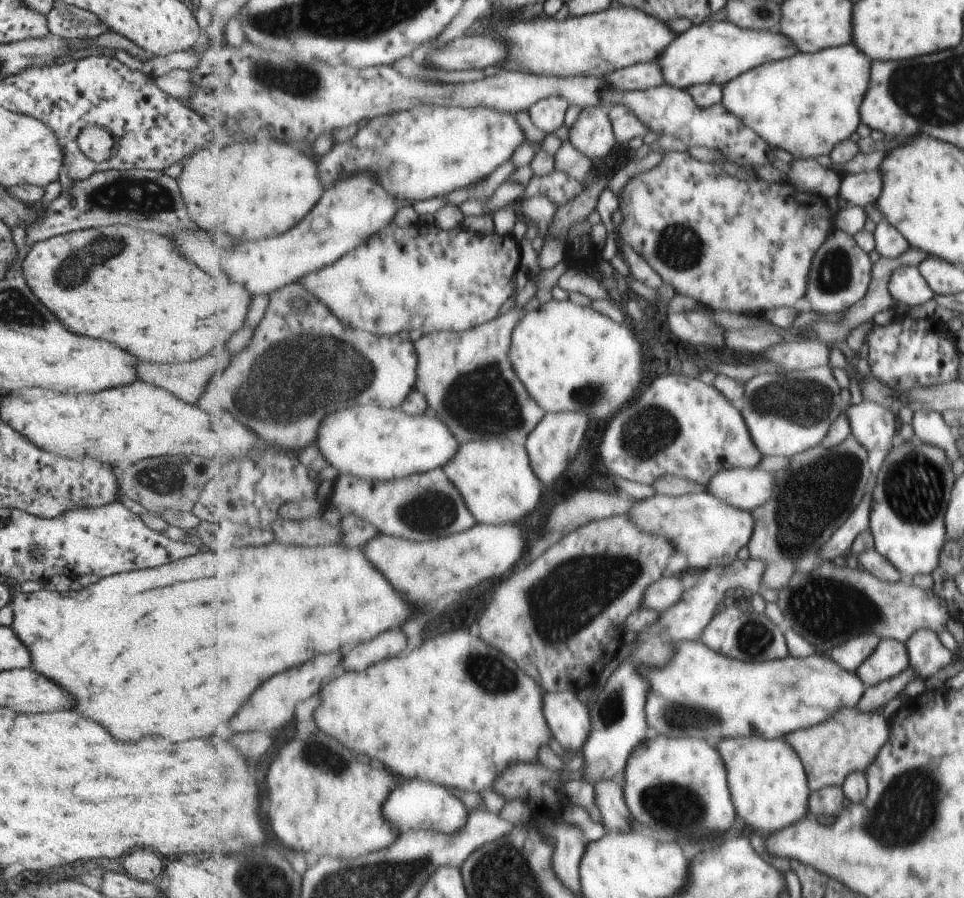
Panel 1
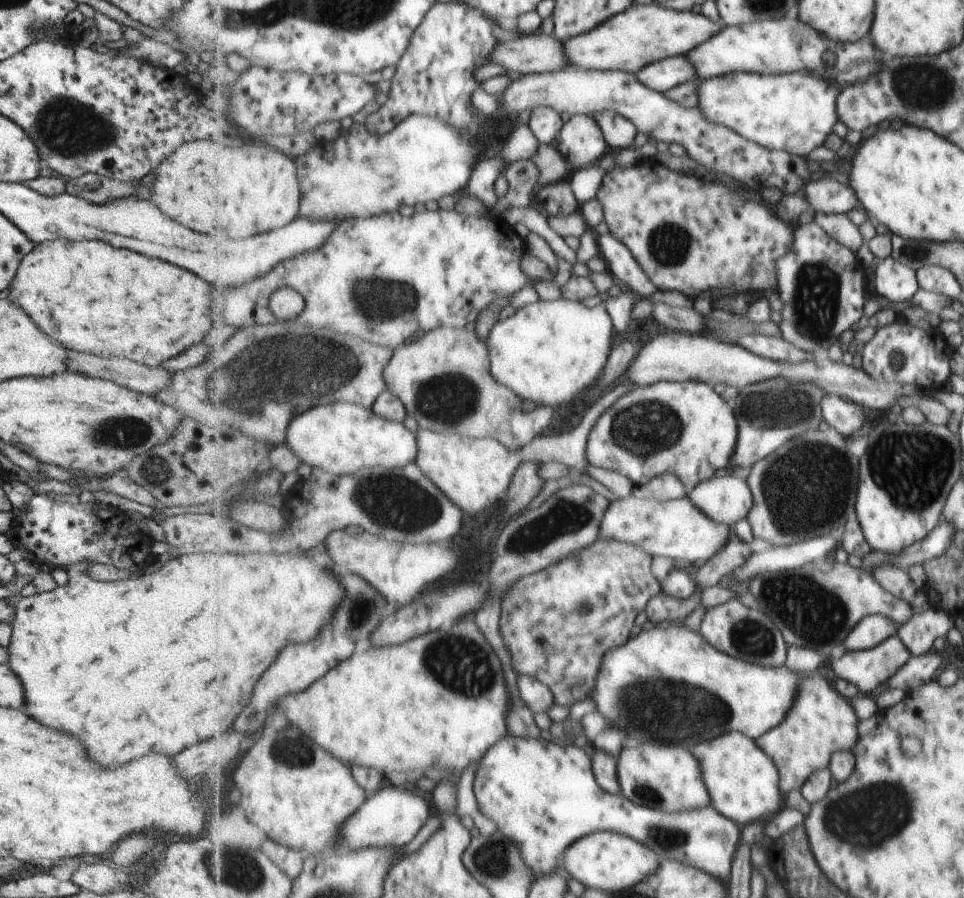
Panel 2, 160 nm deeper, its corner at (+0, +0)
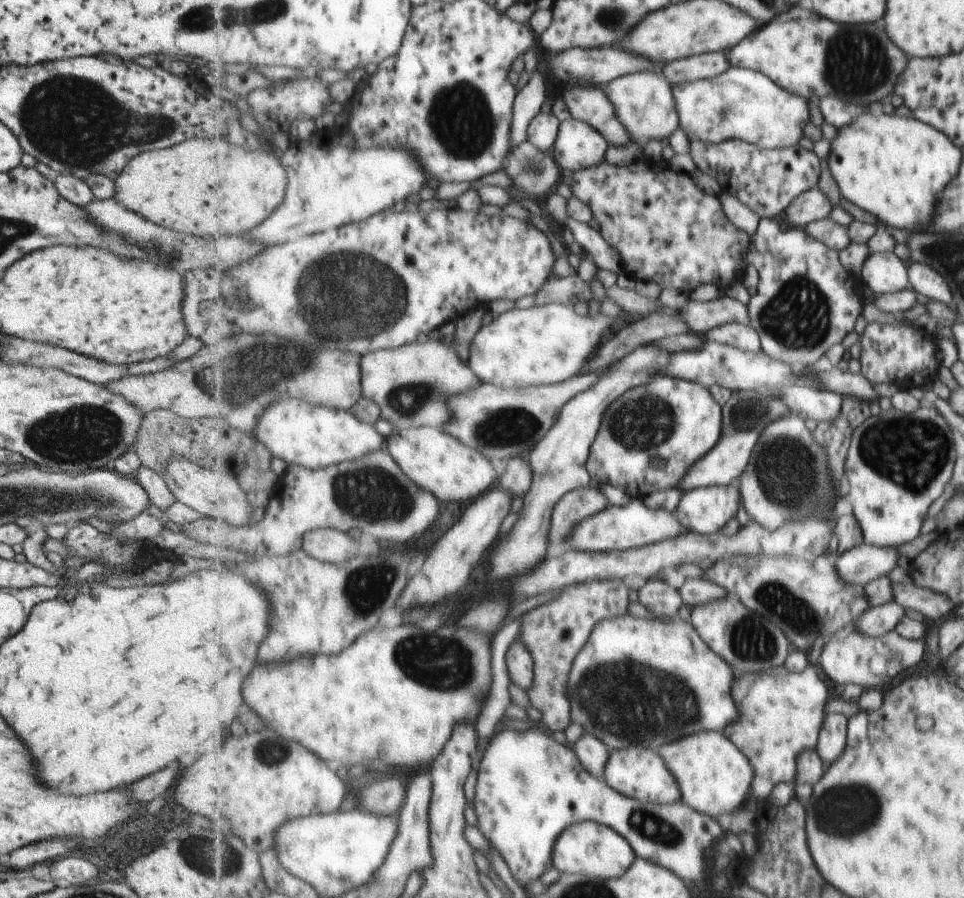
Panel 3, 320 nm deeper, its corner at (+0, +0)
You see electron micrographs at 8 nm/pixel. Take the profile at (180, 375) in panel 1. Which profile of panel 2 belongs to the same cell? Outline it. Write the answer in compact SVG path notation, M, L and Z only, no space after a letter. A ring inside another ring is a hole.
M75 351L67 353L66 368L144 395L152 395L162 389L174 374L161 367L146 367L127 359L101 358Z

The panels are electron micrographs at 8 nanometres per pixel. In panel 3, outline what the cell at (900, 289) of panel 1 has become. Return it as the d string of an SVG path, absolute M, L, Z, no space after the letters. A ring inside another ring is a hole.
M871 252L864 261L858 280L873 294L891 294L909 288L908 269L892 252Z

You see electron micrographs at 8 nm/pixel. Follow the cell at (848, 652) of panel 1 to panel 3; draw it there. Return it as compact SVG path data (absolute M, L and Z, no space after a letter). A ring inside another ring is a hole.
M895 601L883 603L868 609L855 624L855 631L880 637L886 632L892 631L901 620L904 608Z

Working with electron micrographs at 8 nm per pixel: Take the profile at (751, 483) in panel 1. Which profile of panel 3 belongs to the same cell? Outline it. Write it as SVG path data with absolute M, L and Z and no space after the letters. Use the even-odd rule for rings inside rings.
M727 486L705 487L687 491L682 494L676 515L681 524L691 533L702 535L714 535L723 530L724 526L737 516L739 510L739 496L742 499L740 489Z

